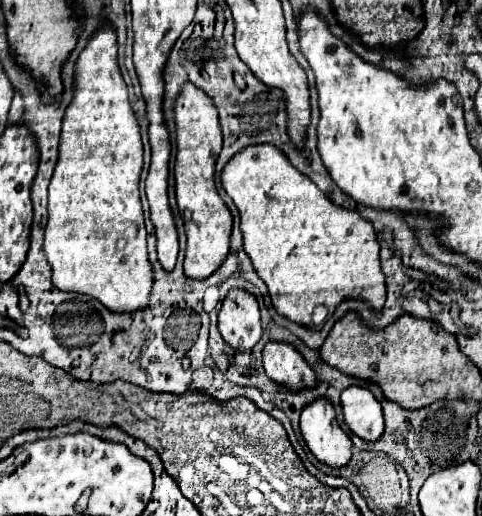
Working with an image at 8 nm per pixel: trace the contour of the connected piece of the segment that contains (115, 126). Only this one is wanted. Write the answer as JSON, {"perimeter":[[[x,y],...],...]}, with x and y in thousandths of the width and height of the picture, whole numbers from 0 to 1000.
{"perimeter":[[[214,39],[210,50],[197,58],[197,66],[185,74],[180,89],[164,105],[156,120],[156,147],[151,147],[151,194],[135,213],[135,229],[127,240],[127,271],[122,271],[122,310],[102,357],[102,422],[93,438],[93,492],[98,504],[110,519],[110,550],[122,562],[151,562],[168,570],[185,570],[201,578],[214,593],[222,593],[234,605],[284,605],[297,601],[309,589],[313,566],[317,566],[317,516],[305,500],[305,450],[297,434],[297,407],[293,407],[293,388],[288,388],[288,337],[297,326],[297,279],[293,279],[293,260],[288,260],[288,240],[280,233],[280,221],[268,205],[263,190],[263,163],[255,159],[247,124],[243,124],[243,66],[234,66],[234,47],[226,39]]]}

